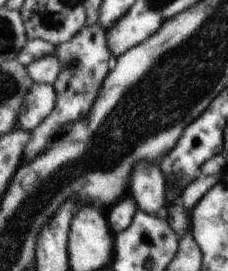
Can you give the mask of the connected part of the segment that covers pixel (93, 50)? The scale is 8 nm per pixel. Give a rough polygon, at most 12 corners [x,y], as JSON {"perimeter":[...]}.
{"perimeter":[[85,25],[55,45],[56,102],[31,129],[25,162],[61,122],[83,119],[109,73],[105,30]]}

